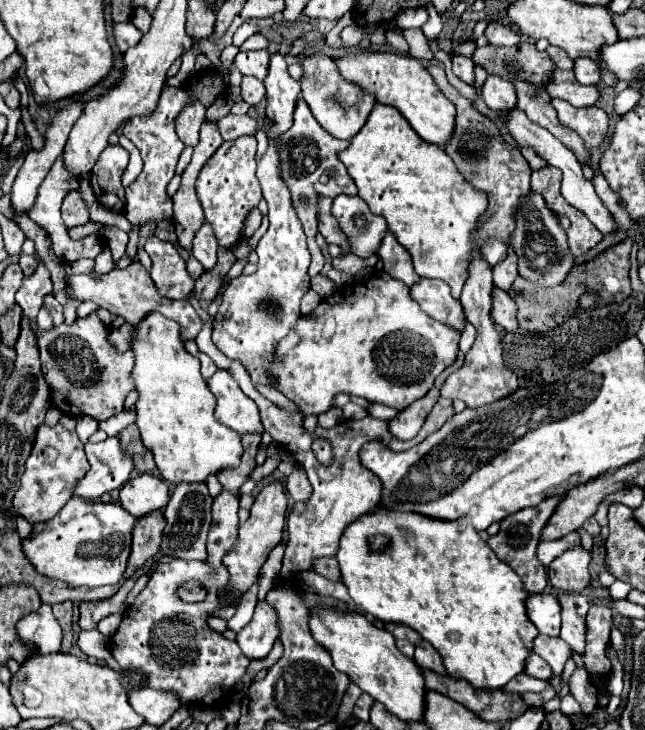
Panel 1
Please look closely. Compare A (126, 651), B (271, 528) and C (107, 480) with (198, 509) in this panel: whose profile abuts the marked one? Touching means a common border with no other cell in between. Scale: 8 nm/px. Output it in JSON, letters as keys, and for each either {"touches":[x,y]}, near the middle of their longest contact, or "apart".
{"A":{"touches":[206,539]},"B":"apart","C":"apart"}

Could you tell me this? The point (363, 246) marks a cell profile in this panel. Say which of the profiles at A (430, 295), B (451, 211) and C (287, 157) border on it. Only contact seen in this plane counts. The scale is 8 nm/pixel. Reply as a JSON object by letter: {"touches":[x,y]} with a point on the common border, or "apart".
{"A":"apart","B":{"touches":[372,211]},"C":{"touches":[343,193]}}

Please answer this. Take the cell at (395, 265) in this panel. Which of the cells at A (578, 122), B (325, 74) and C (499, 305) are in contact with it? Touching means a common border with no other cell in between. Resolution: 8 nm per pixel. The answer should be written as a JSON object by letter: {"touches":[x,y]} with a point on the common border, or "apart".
{"A":"apart","B":"apart","C":"apart"}

